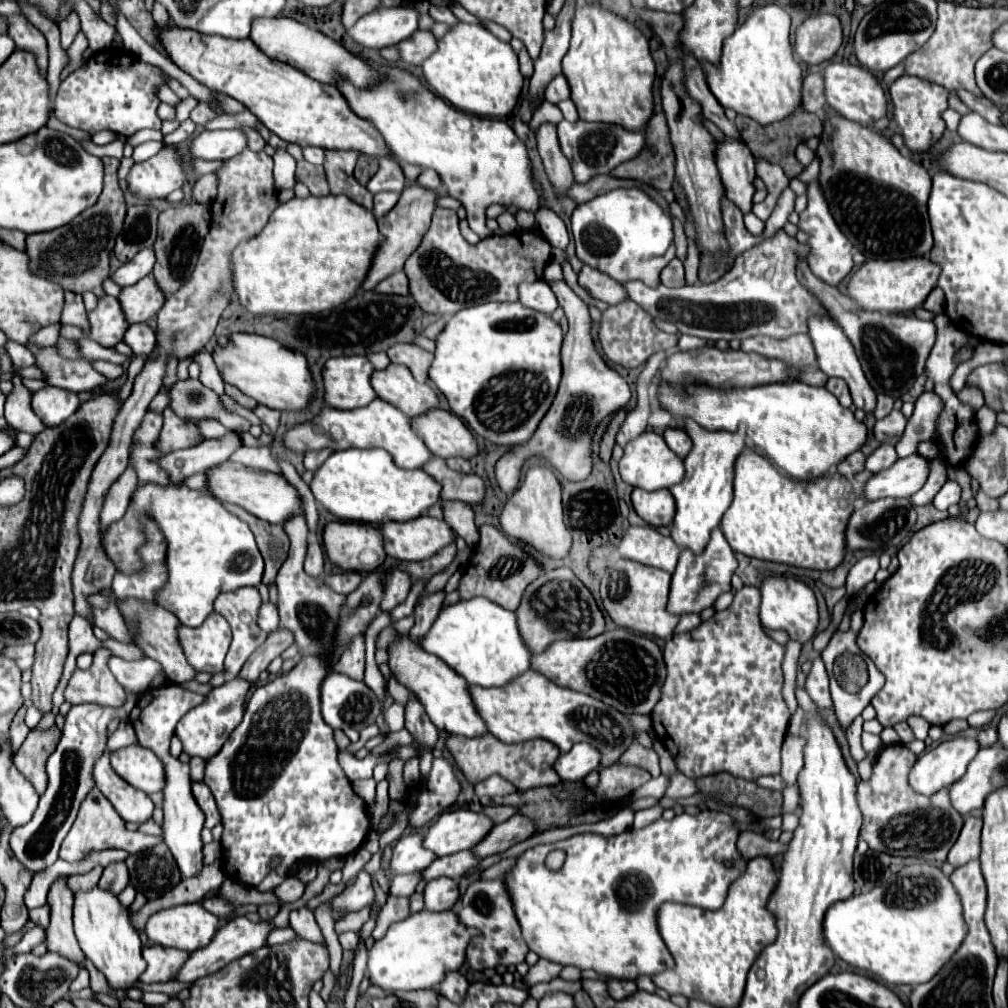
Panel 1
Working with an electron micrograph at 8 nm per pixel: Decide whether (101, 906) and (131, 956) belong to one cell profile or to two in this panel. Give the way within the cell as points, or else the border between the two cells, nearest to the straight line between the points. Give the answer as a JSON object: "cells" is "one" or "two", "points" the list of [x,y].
{"cells":"one","points":[[111,943],[128,958]]}

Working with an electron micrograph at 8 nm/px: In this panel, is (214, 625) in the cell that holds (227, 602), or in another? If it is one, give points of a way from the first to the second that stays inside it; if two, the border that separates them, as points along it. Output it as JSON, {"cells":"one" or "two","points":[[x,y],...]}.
{"cells":"two","points":[[214,611],[225,618],[229,623],[231,631],[231,643],[224,661],[224,671]]}

